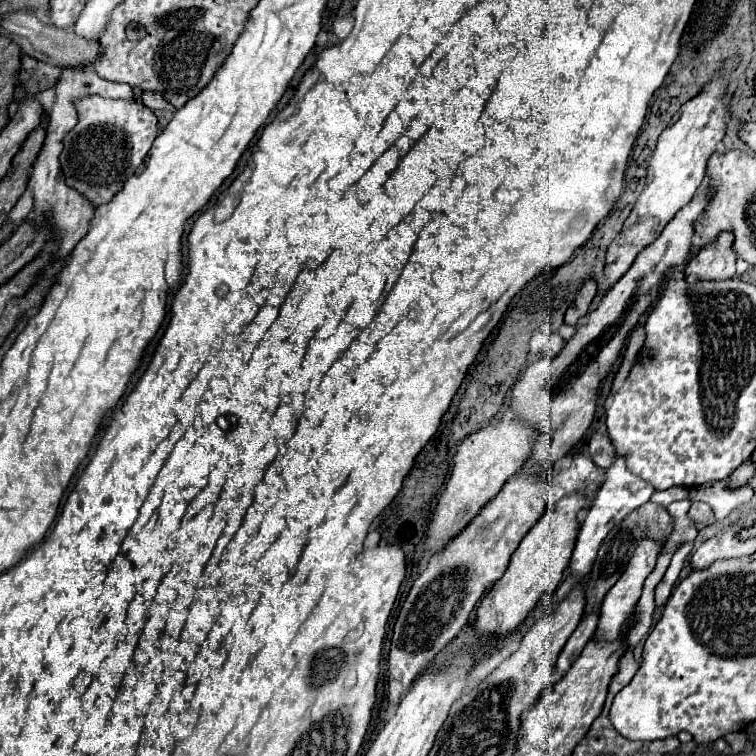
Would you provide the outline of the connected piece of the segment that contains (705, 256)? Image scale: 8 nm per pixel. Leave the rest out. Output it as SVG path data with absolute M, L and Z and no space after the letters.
M723 232L719 240L703 246L685 268L685 274L695 274L699 280L729 280L735 276L735 252L731 252L733 236Z

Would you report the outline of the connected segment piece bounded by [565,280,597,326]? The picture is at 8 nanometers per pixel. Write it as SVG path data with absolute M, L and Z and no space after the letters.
M587 280L587 284L583 284L583 288L579 288L579 292L575 294L573 304L567 308L567 312L565 312L565 324L575 326L577 320L583 318L589 312L589 306L591 306L595 294L597 294L595 280Z

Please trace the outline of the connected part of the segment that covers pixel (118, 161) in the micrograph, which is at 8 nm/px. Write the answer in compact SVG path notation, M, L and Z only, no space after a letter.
M85 96L75 100L77 124L63 138L63 152L59 154L59 162L69 188L75 188L93 206L101 206L109 202L123 188L127 178L131 178L135 170L143 164L147 152L153 146L153 140L159 134L159 118L153 114L153 110L145 108L143 104L137 104L137 108L129 108L129 106L131 102L127 100L111 100L101 96Z

